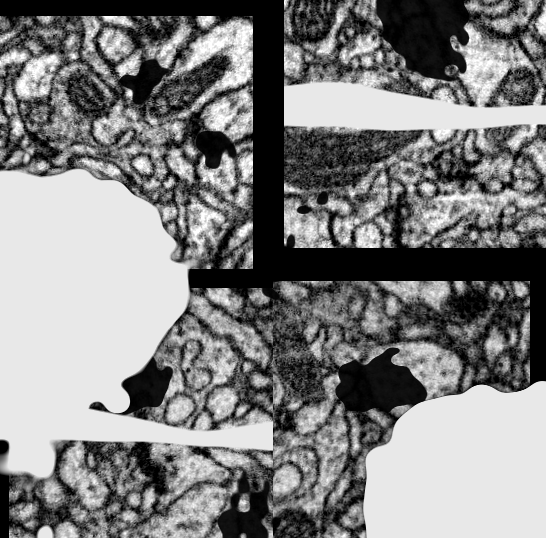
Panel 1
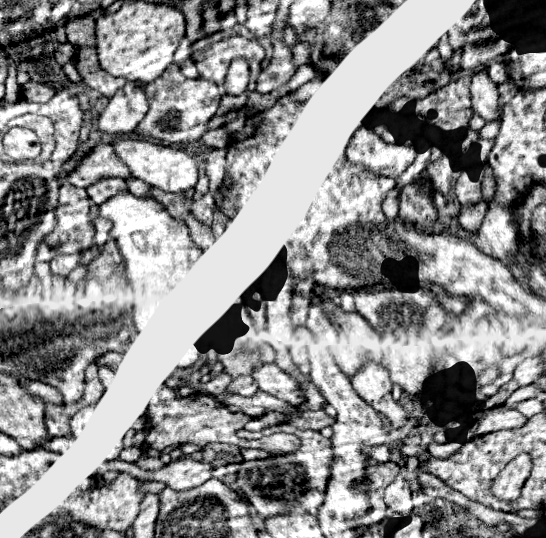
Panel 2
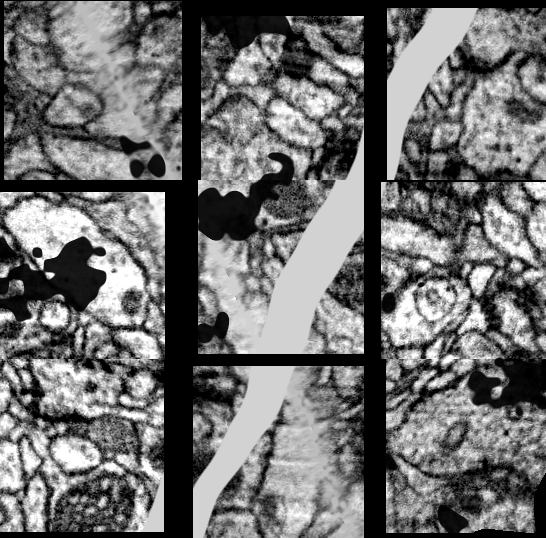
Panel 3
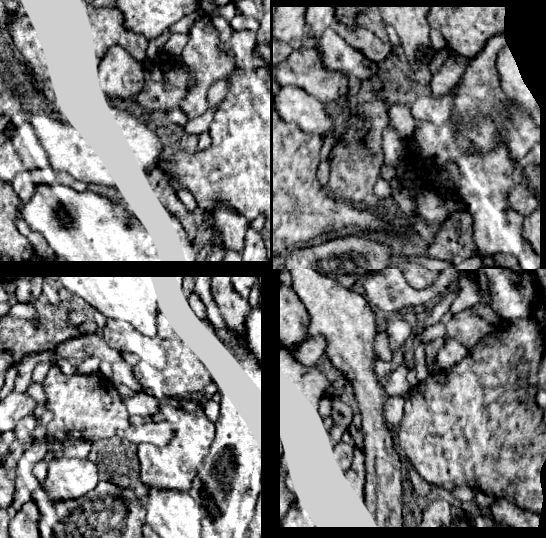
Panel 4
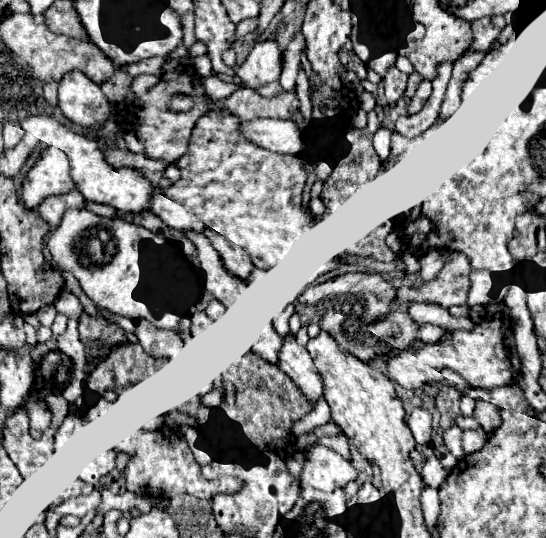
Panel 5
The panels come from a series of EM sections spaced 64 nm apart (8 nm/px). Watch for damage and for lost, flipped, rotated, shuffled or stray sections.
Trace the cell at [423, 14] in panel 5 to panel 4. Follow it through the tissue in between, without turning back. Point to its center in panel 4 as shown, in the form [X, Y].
[465, 16]

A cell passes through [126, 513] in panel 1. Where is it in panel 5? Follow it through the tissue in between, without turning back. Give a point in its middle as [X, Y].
[430, 498]

